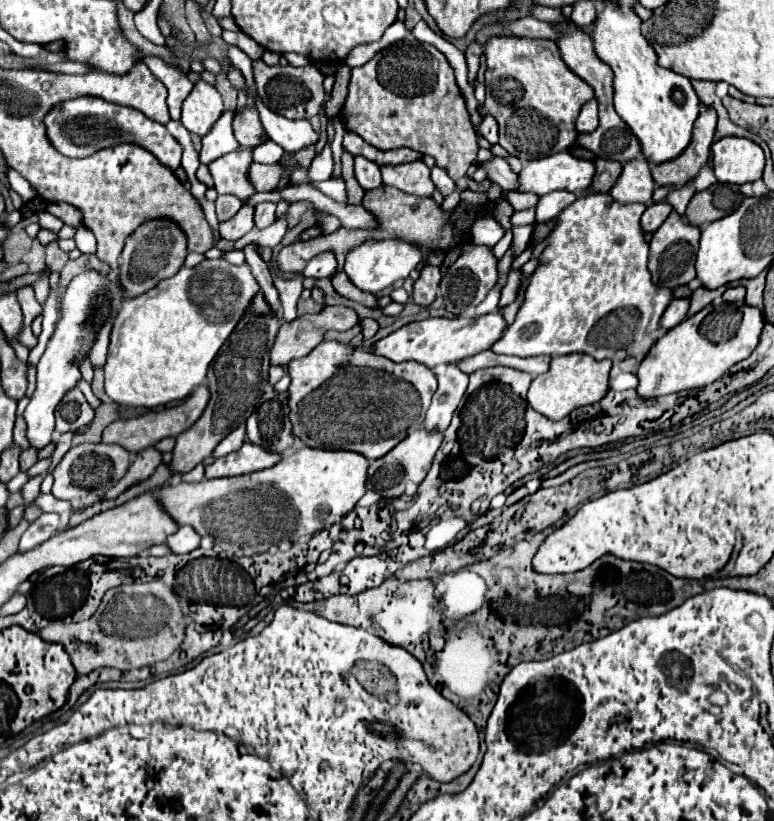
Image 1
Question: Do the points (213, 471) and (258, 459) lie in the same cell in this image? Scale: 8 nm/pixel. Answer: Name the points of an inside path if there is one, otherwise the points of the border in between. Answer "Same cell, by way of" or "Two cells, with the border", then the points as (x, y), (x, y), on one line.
Same cell, by way of (236, 468)

